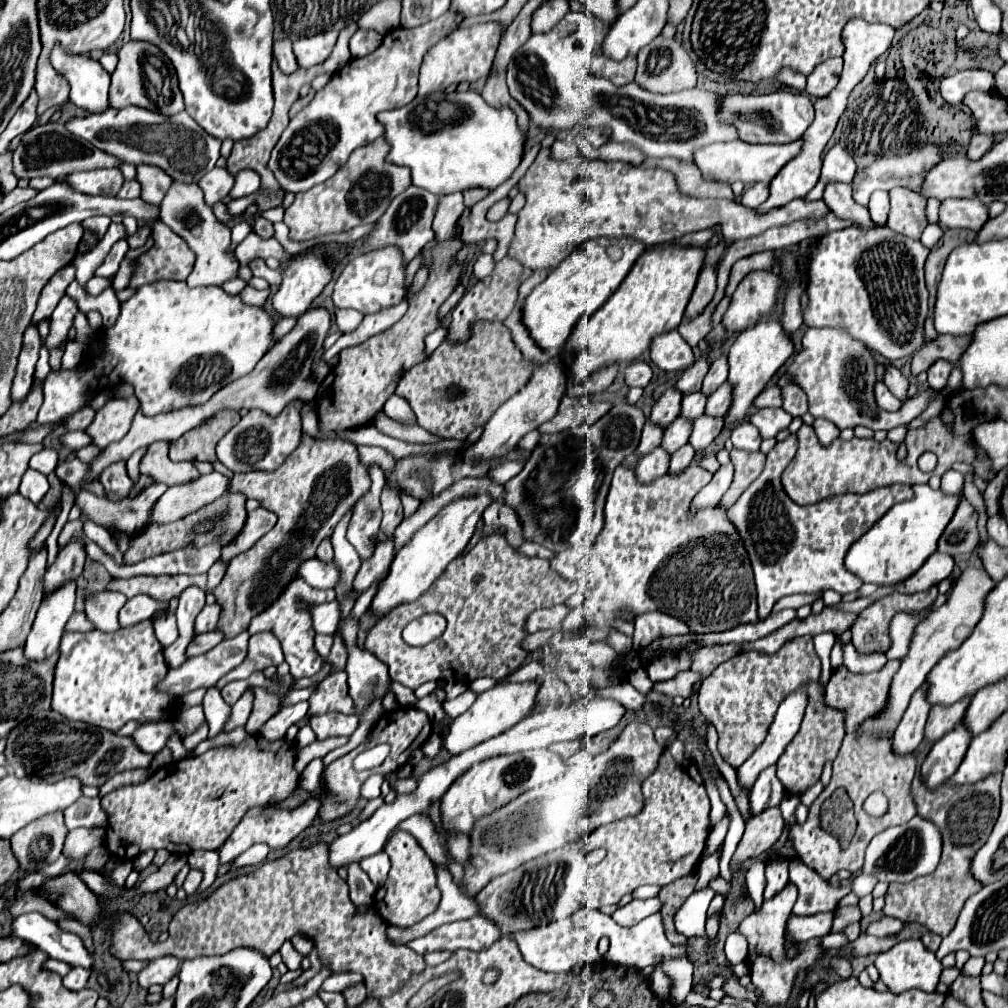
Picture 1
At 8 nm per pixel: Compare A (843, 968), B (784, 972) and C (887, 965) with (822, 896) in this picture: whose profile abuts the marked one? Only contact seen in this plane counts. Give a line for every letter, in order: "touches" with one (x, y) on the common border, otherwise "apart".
A: apart
B: touches (796, 896)
C: apart

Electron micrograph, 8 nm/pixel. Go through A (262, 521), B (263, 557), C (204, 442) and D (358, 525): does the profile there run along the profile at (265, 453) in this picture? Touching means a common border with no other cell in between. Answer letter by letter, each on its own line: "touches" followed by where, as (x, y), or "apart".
A: apart
B: touches (277, 467)
C: touches (222, 437)
D: apart

